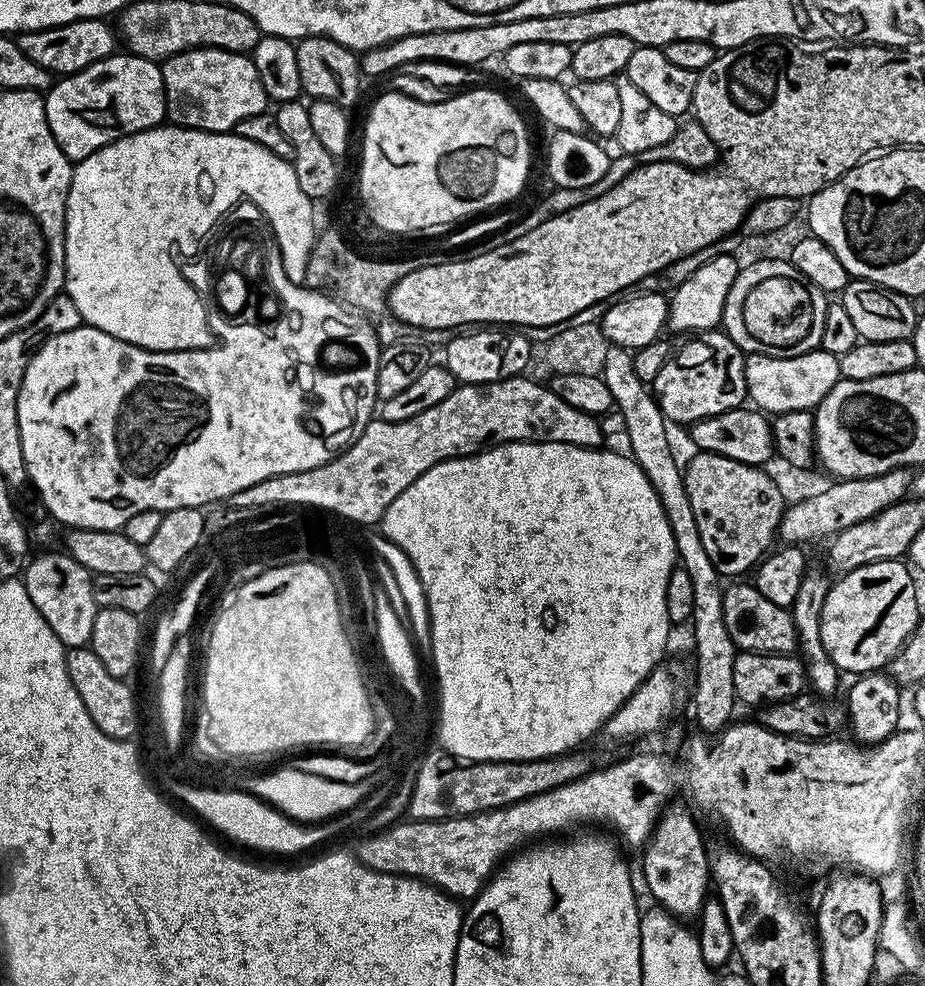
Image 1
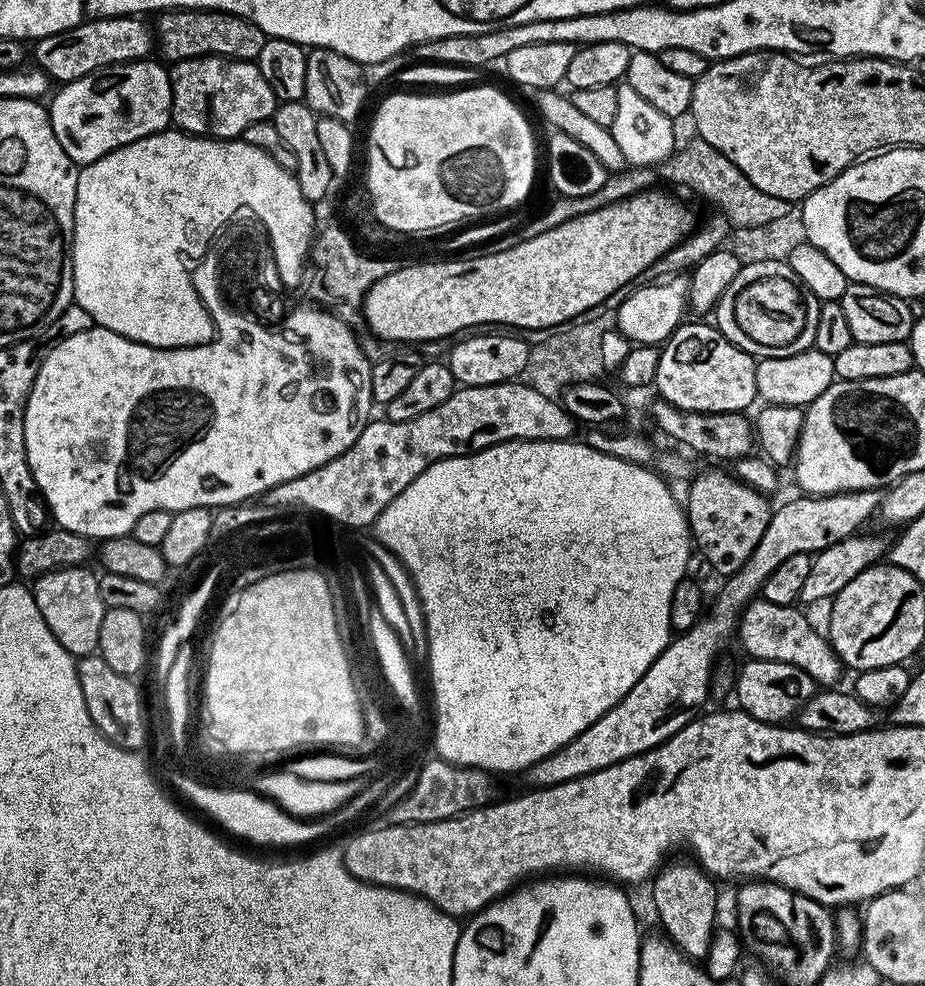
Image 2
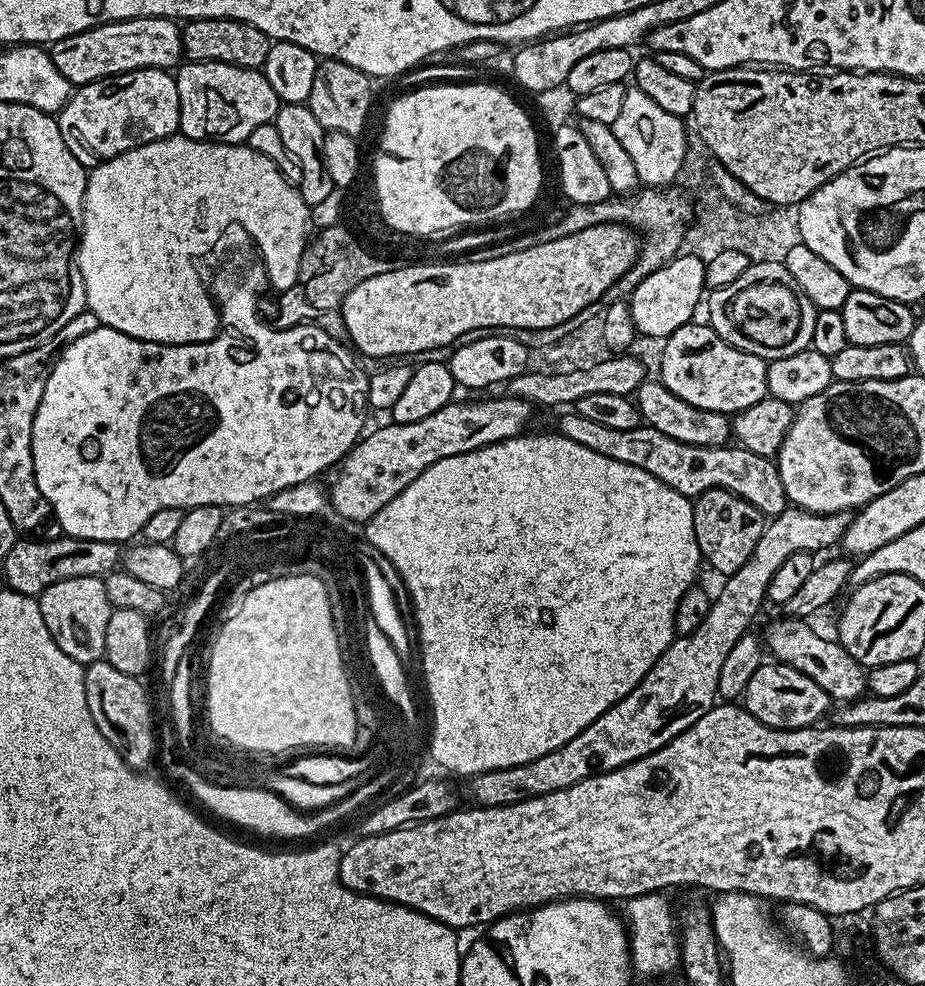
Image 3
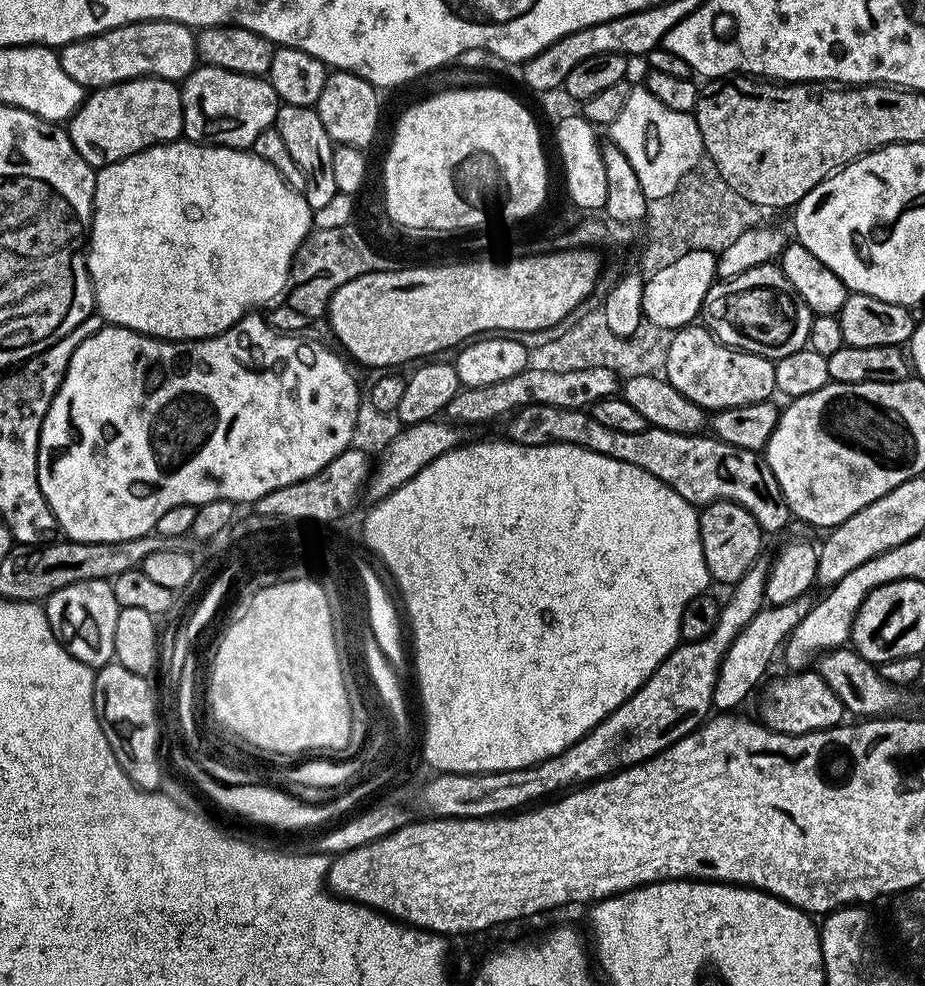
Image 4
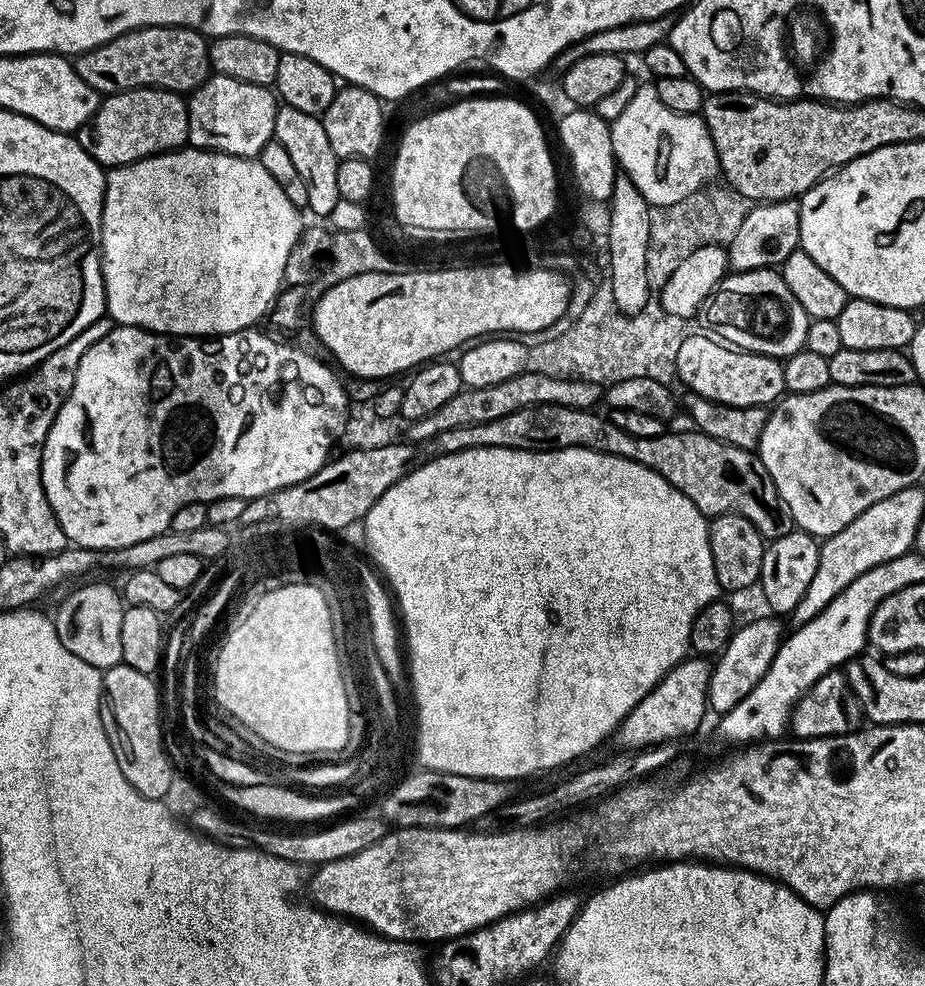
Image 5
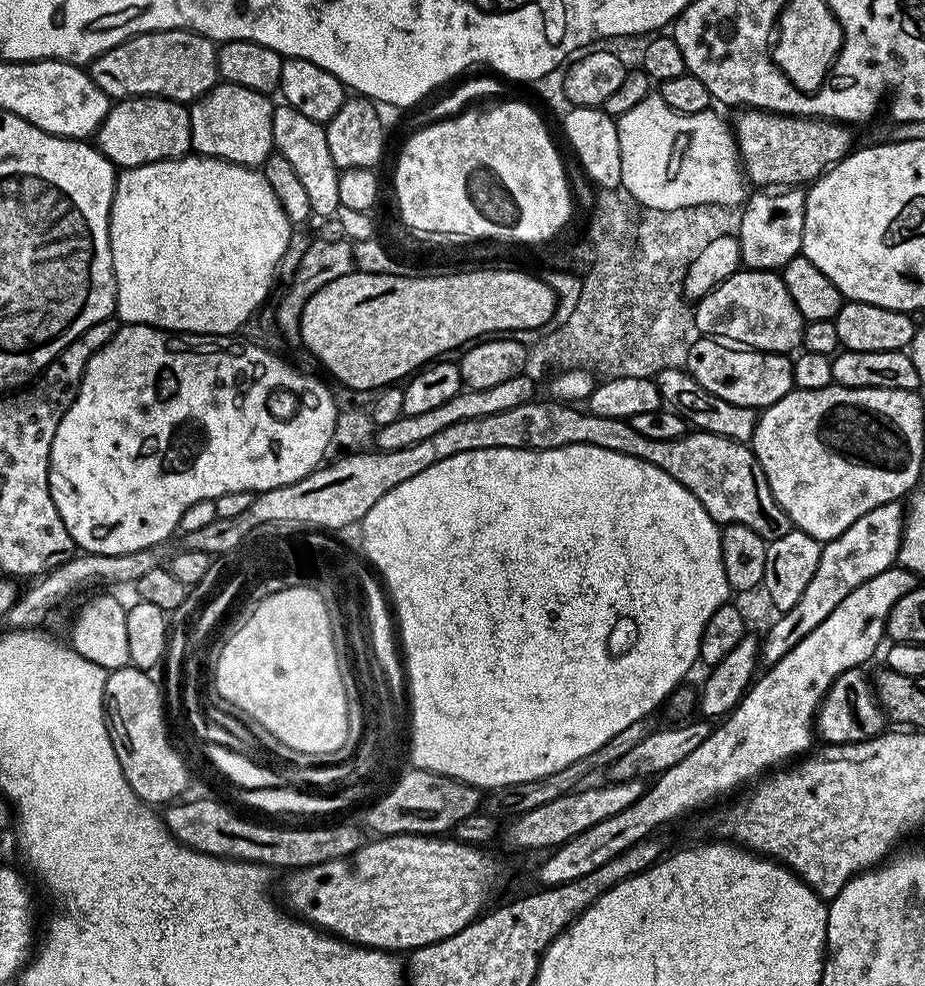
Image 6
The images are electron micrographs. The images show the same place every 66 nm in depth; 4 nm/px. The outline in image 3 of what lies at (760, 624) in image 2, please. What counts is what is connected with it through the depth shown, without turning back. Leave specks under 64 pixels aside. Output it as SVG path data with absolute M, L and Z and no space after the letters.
M779 618L772 620L764 628L762 644L773 652L775 659L782 664L789 664L794 670L806 674L806 678L814 678L822 690L834 702L858 700L866 692L866 669L840 644L839 639L827 640L819 636L804 618Z

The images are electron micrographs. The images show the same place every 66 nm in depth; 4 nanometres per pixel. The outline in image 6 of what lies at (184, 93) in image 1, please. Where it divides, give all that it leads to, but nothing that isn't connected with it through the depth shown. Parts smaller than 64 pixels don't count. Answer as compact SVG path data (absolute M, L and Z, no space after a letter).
M217 83L201 100L195 101L190 108L190 130L192 148L201 156L215 156L218 160L228 160L232 164L244 164L248 168L263 165L265 158L271 156L272 146L272 110L273 101L265 93L246 90L246 86Z

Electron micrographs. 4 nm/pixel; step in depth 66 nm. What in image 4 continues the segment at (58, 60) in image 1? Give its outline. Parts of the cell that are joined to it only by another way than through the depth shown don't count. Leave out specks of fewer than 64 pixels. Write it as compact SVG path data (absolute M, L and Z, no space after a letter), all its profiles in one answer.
M139 20L63 45L58 55L62 70L86 90L105 88L139 76L182 82L198 66L196 32L173 20Z

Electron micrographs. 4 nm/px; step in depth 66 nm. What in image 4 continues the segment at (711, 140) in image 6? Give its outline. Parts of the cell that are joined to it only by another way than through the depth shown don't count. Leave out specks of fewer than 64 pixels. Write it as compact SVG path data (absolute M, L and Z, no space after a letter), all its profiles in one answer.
M647 86L632 87L626 98L626 106L622 106L622 114L618 114L610 125L610 132L611 143L622 150L634 168L634 174L638 174L644 195L654 199L664 195L670 188L677 188L683 176L698 167L706 156L702 134L699 133L693 113L662 106L662 102L650 94Z

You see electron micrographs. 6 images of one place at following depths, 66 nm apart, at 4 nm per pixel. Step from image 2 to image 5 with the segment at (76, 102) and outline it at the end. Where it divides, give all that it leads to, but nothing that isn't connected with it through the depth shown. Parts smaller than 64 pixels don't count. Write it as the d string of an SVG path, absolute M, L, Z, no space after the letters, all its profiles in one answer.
M131 88L125 92L113 92L101 99L96 113L86 125L87 132L88 137L82 140L84 147L108 170L120 168L123 164L133 164L160 152L174 152L188 144L188 101L181 93L165 88Z

